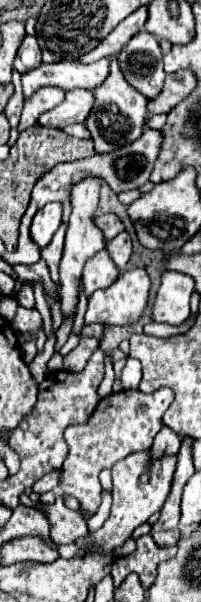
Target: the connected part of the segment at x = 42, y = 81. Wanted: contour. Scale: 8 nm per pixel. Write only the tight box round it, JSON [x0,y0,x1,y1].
[21,57,113,97]

